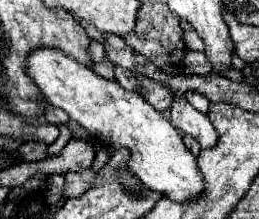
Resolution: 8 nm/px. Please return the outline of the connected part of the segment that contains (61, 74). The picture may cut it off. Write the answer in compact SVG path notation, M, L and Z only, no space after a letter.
M58 48L32 50L26 58L26 72L52 106L62 108L98 142L114 148L130 148L132 156L128 168L146 188L162 192L174 202L188 202L204 190L204 180L198 172L196 156L186 150L180 132L138 92L124 90L116 80L108 80L96 74Z

